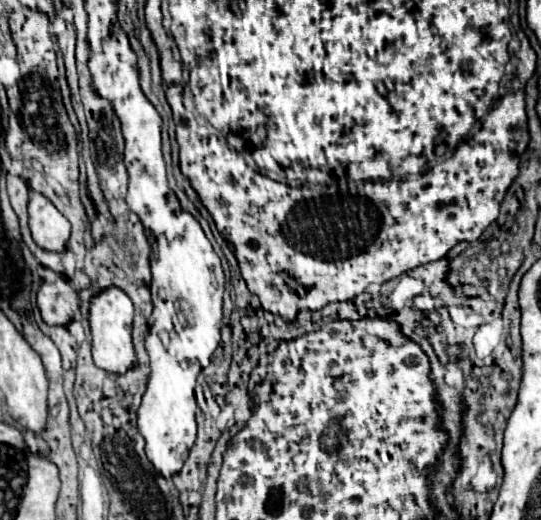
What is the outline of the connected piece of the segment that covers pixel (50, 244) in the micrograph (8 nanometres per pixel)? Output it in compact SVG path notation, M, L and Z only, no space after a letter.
M39 192L29 198L29 228L37 246L49 252L63 252L69 240L69 220Z

